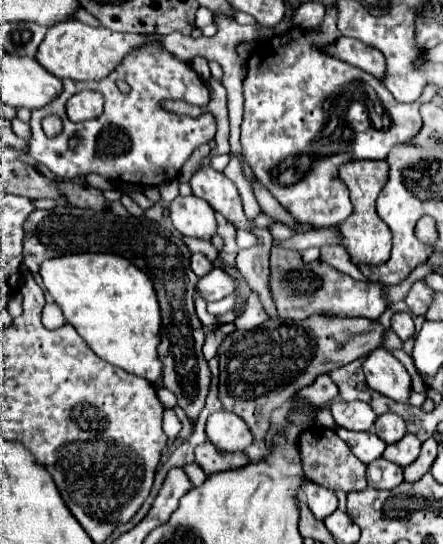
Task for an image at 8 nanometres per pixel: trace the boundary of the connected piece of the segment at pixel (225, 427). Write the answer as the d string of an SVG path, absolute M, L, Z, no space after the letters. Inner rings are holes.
M215 412L209 416L205 426L209 442L223 452L241 452L253 442L253 434L247 424L233 412Z

